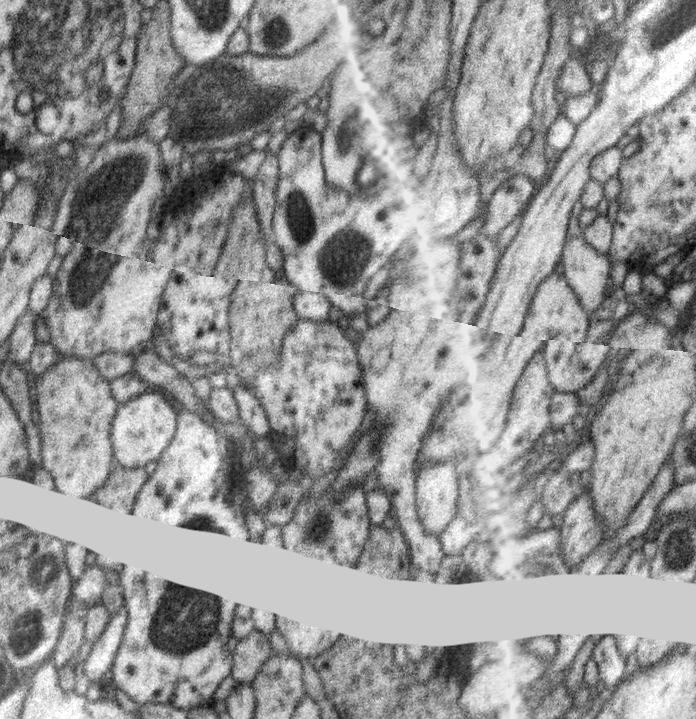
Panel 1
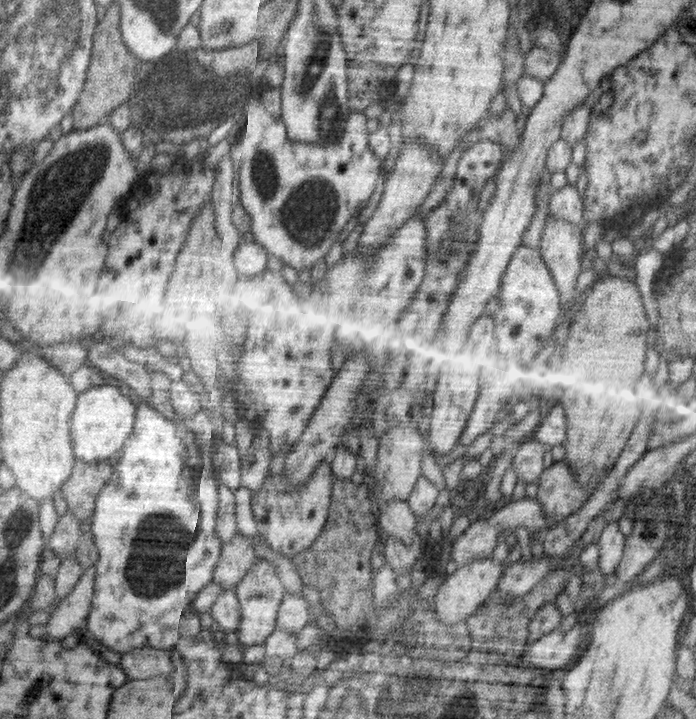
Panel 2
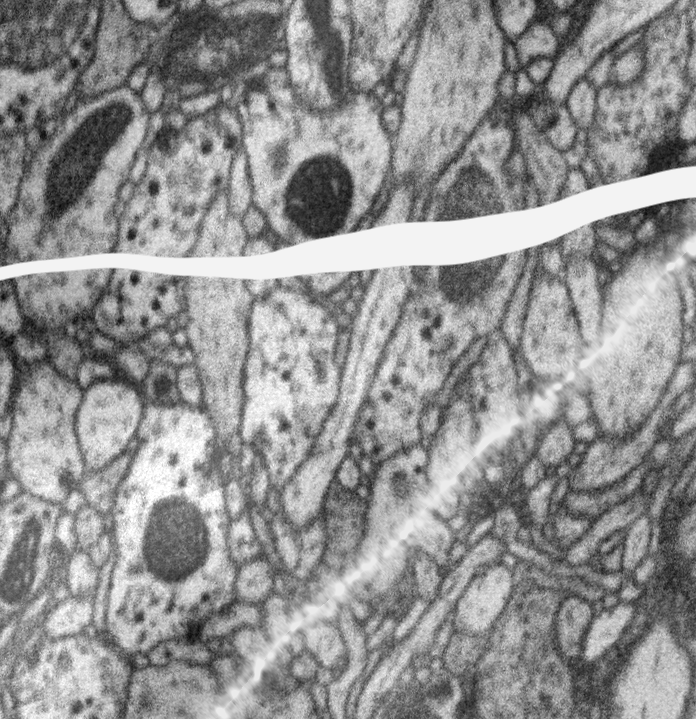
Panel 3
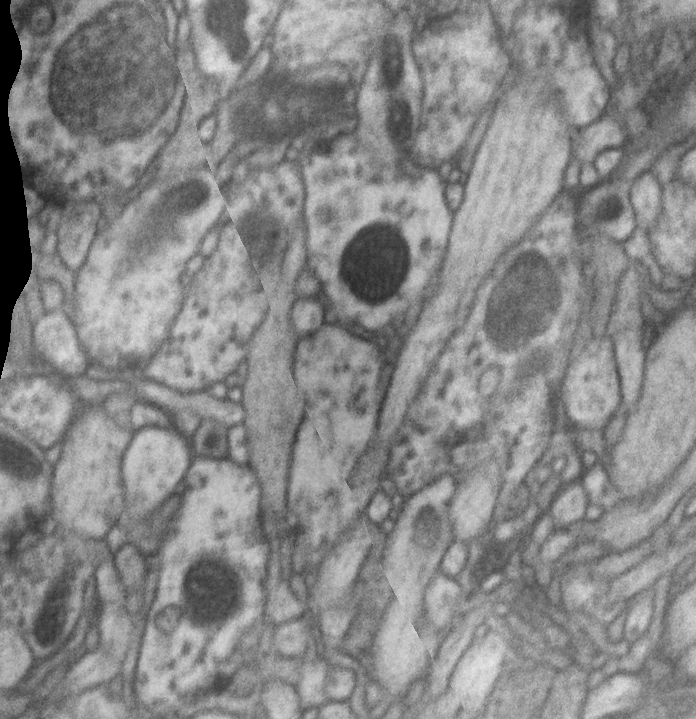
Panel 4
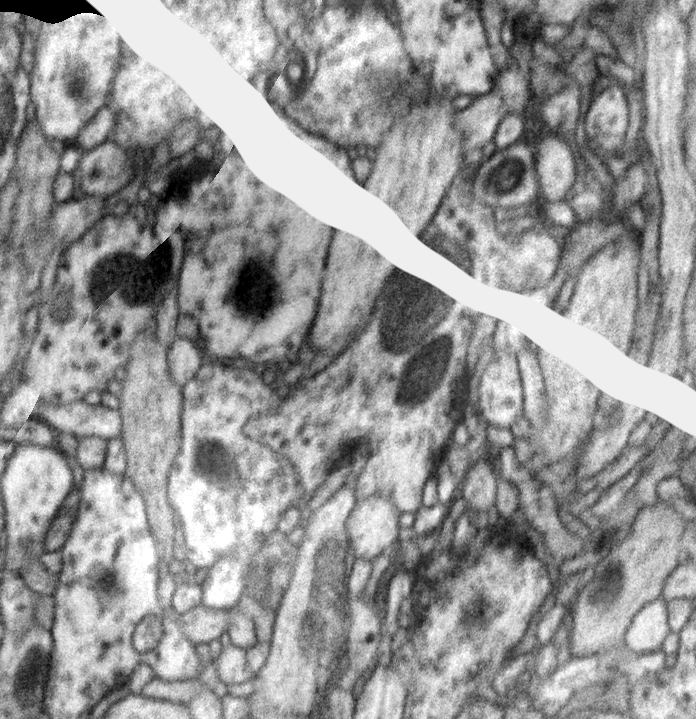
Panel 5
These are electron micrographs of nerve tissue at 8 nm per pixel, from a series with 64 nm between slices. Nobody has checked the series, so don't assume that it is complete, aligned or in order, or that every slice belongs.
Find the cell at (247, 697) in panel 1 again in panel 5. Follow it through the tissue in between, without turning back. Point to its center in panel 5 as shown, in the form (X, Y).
(207, 709)

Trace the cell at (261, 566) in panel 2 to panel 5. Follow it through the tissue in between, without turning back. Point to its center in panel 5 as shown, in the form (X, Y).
(234, 666)

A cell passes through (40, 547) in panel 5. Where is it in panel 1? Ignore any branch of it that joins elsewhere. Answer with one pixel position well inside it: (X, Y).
(146, 427)

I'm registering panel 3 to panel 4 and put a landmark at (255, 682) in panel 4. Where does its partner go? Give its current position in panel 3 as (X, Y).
(226, 631)

